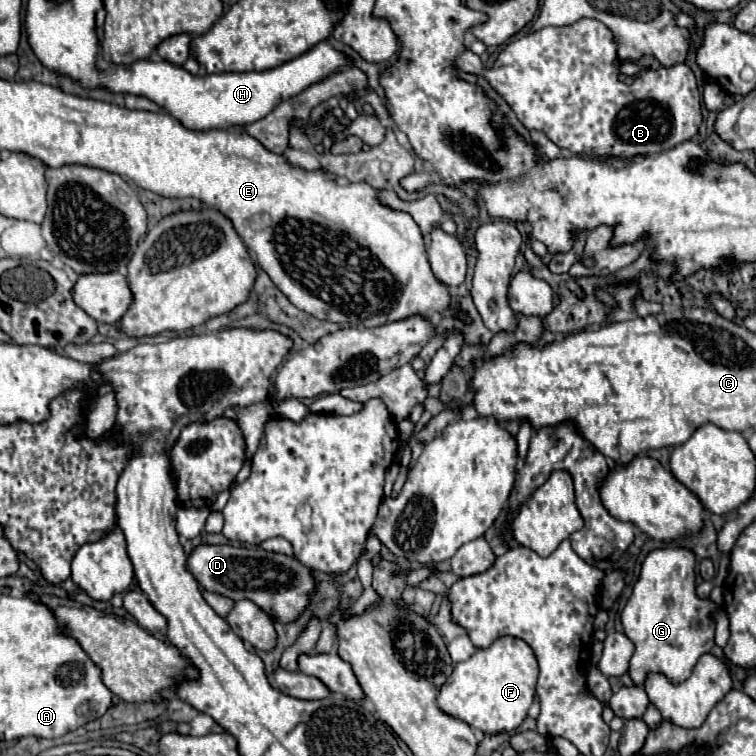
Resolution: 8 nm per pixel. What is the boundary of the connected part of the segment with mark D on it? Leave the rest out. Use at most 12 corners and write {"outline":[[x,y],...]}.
{"outline":[[197,545],[187,571],[205,591],[295,621],[315,587],[301,561]]}

